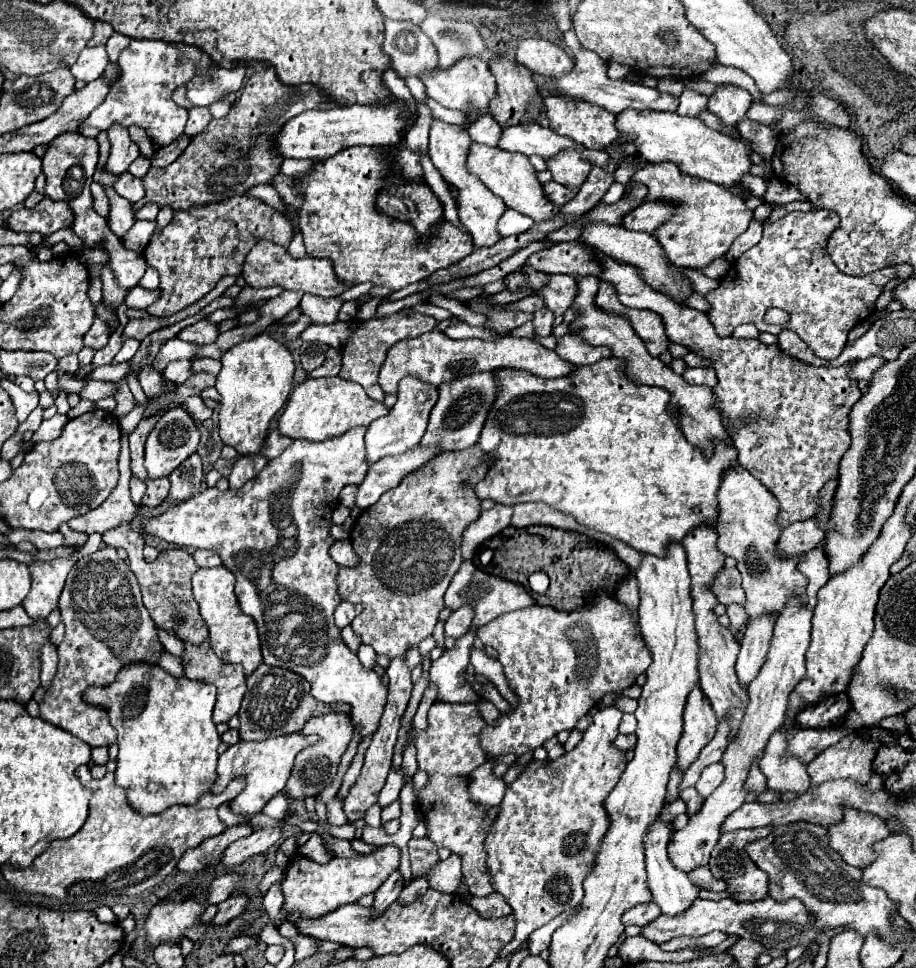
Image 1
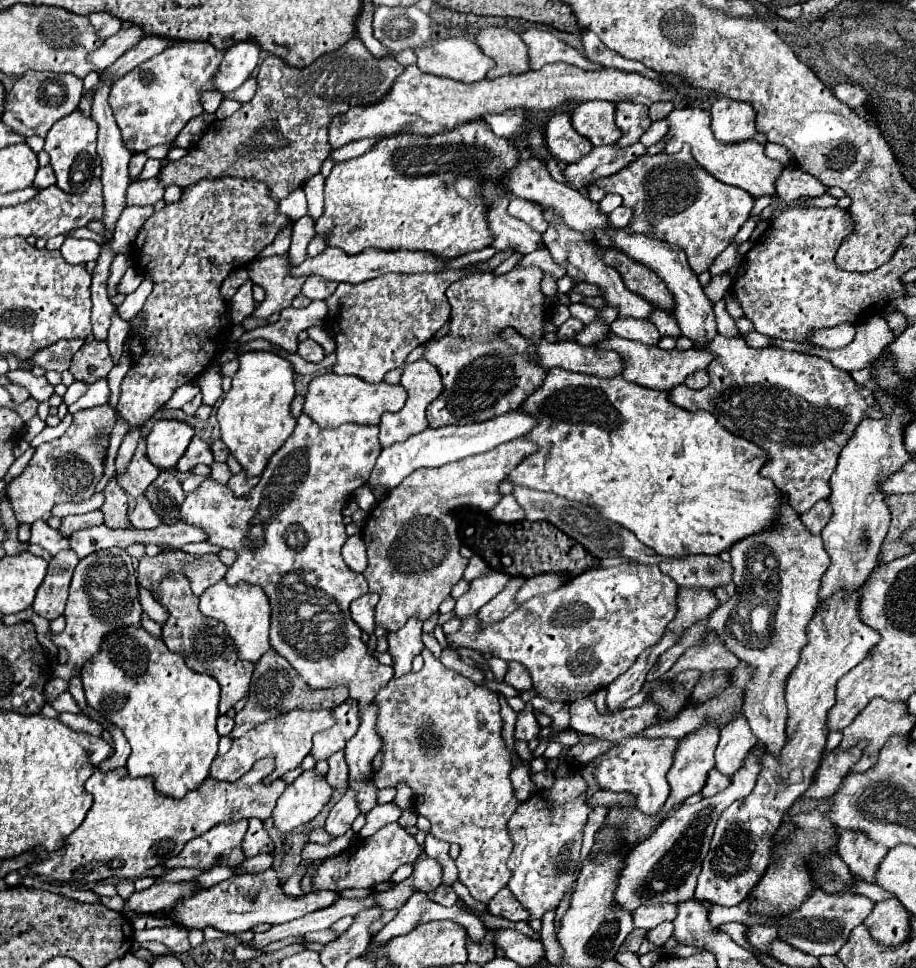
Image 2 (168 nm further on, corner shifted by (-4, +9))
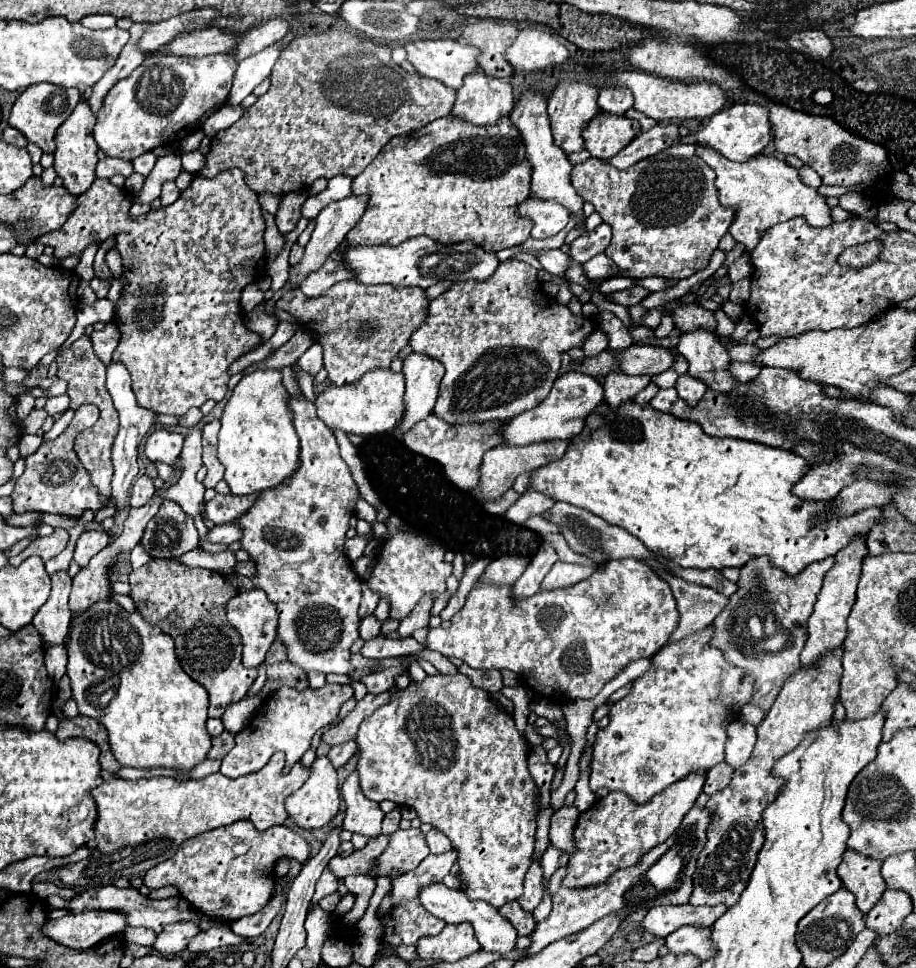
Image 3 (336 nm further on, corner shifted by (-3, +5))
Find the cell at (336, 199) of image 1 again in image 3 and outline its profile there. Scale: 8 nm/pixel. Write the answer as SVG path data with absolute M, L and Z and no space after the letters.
M441 117L433 123L391 139L367 169L353 177L353 195L367 195L367 209L345 237L349 245L399 245L411 237L427 235L437 243L473 241L487 253L521 245L529 239L531 223L515 215L519 201L529 197L531 167L525 157L525 147L509 119L497 125L471 125L463 119Z

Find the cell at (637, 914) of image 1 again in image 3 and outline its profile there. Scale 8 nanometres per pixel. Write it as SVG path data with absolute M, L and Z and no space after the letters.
M659 905L651 909L639 927L647 933L653 933L657 937L667 937L675 929L683 925L703 925L709 927L713 925L727 909L723 905L715 907L693 907L693 905Z

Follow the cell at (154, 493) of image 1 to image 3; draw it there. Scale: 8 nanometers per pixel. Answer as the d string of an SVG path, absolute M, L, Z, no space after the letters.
M165 501L147 523L141 545L155 559L175 559L199 545L199 533L193 517L187 515L179 503Z

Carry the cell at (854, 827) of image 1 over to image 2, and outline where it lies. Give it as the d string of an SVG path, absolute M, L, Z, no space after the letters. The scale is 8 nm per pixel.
M840 831L838 839L838 853L842 855L844 863L850 867L850 871L868 883L876 883L876 871L886 857L888 849L880 847L872 839L868 839L864 833L858 831Z

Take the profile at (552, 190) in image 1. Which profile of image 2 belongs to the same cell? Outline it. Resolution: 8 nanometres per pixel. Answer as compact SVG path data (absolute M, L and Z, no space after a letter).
M640 141L634 143L632 147L624 147L624 149L618 149L612 145L594 147L588 155L584 155L584 159L568 165L568 169L564 171L564 177L576 189L580 189L598 177L608 177L608 175L618 173L620 169L634 163L644 153L646 153L646 147Z

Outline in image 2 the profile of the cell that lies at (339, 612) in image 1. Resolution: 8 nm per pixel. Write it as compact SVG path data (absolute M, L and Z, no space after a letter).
M366 593L360 599L356 599L350 605L350 613L352 619L358 623L358 627L362 627L362 631L366 631L368 635L374 633L374 607L378 603L378 595L376 593Z

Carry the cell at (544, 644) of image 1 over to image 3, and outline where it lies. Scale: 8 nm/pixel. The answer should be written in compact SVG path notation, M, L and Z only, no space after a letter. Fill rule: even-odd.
M617 559L617 561L609 561L607 565L599 565L595 569L595 573L589 577L589 579L583 579L579 585L573 585L573 587L565 587L565 589L555 589L555 591L539 591L535 593L531 599L521 599L519 603L511 603L511 587L509 585L501 585L501 587L495 587L495 585L489 585L489 583L483 583L483 581L477 581L463 605L463 609L453 617L453 625L449 629L431 629L429 635L427 635L427 643L425 647L427 649L433 649L433 651L439 651L443 653L445 657L457 657L461 659L463 663L467 663L469 667L473 669L509 669L513 673L517 673L519 677L525 679L525 683L535 691L539 693L541 697L547 697L547 699L555 699L565 695L565 699L571 695L575 697L575 687L583 687L583 699L593 699L607 681L611 681L621 669L625 669L631 661L635 659L641 659L641 657L647 657L649 653L645 653L645 649L651 649L651 655L655 655L669 639L669 633L677 627L677 621L679 621L679 613L677 613L677 607L675 607L675 599L673 599L673 593L671 593L671 587L665 579L661 579L651 567L647 567L643 561L639 559ZM609 583L623 583L621 587L617 587L615 591L609 591Z

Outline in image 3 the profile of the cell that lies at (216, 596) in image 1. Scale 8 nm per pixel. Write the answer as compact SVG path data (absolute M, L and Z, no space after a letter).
M253 589L253 591L237 593L223 605L223 609L227 611L227 619L229 619L231 627L237 629L237 633L243 639L243 665L259 667L265 659L265 653L269 651L269 647L273 645L273 641L277 637L277 607L275 607L275 603L271 603L271 599L267 597L267 593L263 589Z

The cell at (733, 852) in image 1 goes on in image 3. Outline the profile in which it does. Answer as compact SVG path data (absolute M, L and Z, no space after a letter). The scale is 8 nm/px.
M839 645L821 655L811 667L799 667L785 679L767 717L757 725L757 745L753 755L743 767L735 769L731 783L723 791L711 795L707 801L707 807L713 811L713 821L709 825L707 845L699 855L697 871L693 875L693 895L689 899L691 905L723 903L725 907L731 907L731 903L739 901L757 863L757 855L765 843L763 811L785 787L785 779L773 777L771 769L783 755L793 751L809 731L831 725L835 701L839 697L843 651L843 645Z

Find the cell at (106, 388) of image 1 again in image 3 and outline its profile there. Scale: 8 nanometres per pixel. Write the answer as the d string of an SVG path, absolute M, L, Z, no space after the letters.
M59 395L59 397L51 397L45 405L47 413L49 415L55 415L55 413L63 413L69 409L69 397L67 395Z

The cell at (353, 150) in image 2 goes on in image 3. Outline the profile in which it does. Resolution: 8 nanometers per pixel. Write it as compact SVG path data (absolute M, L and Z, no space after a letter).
M477 71L463 81L449 115L475 125L495 125L501 117L507 117L513 107L515 99L509 81L491 79L483 71Z

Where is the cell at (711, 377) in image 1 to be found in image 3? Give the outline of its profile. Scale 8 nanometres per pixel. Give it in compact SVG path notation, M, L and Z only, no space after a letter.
M685 373L685 375L681 375L681 377L677 379L675 389L677 389L677 393L679 393L681 399L685 399L689 405L695 405L695 403L703 397L707 385L703 385L701 379L695 379L695 377L691 377L689 373Z

